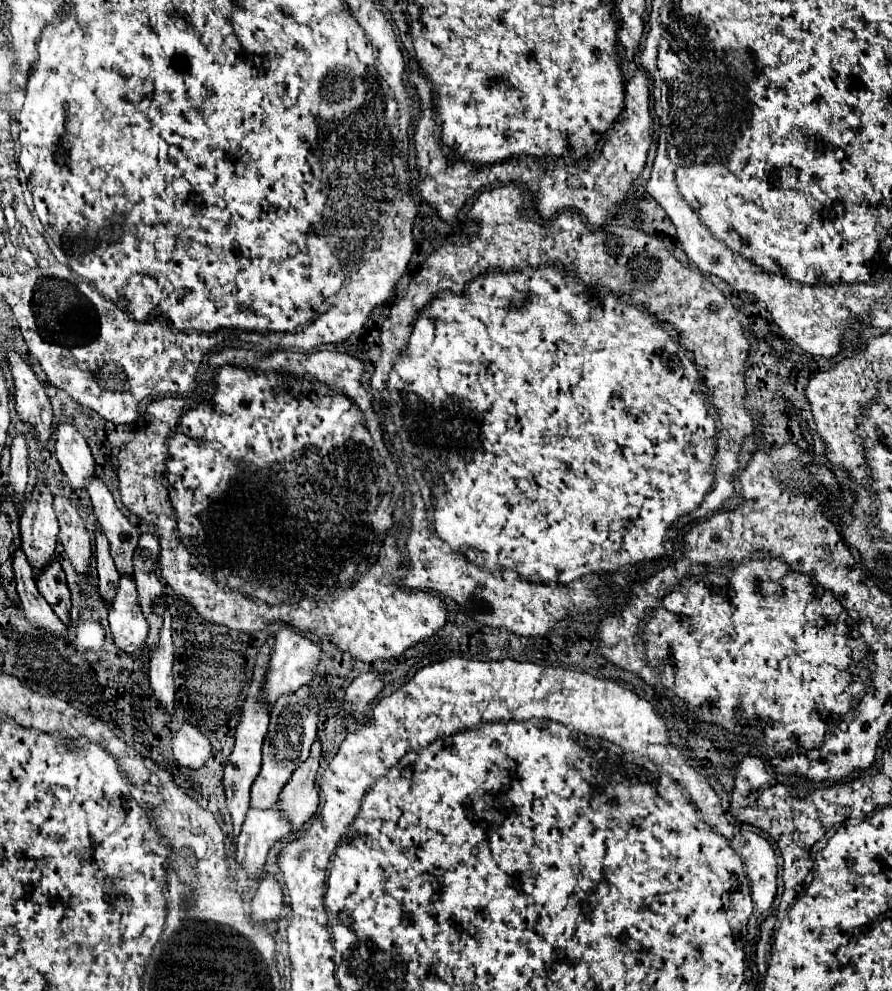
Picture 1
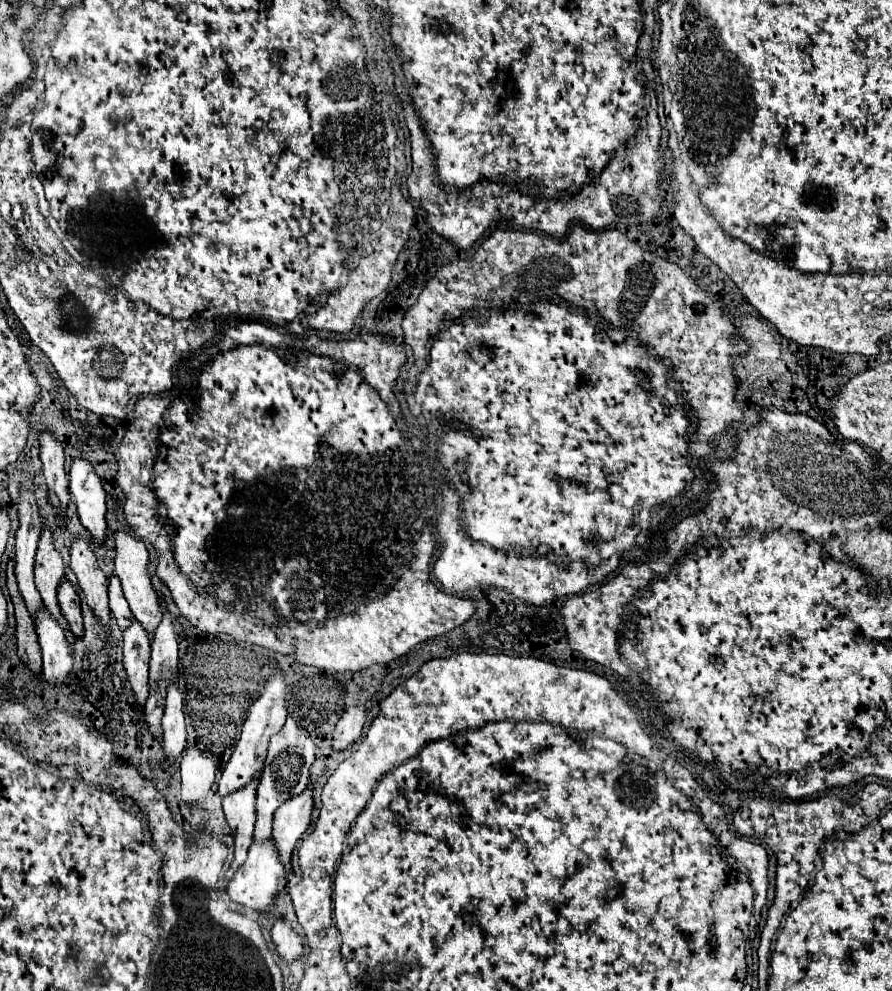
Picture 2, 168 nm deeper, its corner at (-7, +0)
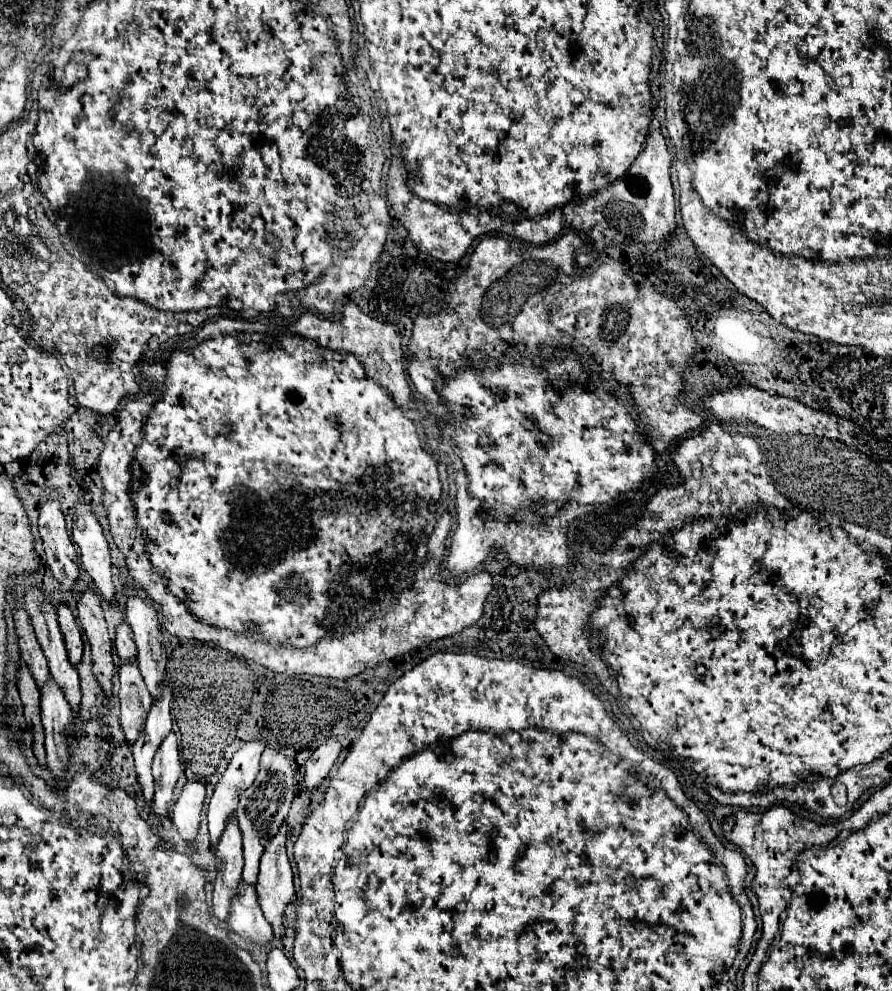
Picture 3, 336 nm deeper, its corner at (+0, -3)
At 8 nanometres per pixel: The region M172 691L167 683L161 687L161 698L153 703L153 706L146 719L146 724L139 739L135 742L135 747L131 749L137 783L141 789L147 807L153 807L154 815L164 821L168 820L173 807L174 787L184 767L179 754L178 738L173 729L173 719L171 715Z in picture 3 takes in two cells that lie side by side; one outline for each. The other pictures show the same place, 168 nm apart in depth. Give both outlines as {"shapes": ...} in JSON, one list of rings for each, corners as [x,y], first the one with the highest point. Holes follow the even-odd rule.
{"shapes":[[[[167,683],[161,687],[161,698],[153,703],[146,719],[146,724],[135,747],[131,749],[137,783],[141,789],[145,804],[151,807],[155,793],[155,782],[152,775],[153,758],[157,754],[162,742],[173,731],[171,715],[172,691]]],[[[171,731],[162,742],[160,749],[153,758],[152,775],[155,782],[155,793],[151,807],[154,815],[164,821],[168,820],[173,807],[174,787],[184,767],[179,754],[178,738],[175,731]]]]}

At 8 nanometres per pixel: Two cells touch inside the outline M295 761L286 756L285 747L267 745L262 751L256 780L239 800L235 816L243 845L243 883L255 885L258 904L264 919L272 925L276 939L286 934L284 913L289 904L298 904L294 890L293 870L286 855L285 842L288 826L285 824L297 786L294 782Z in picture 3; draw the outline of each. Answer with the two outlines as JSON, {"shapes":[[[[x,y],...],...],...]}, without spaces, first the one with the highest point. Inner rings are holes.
{"shapes":[[[[267,745],[262,751],[256,780],[239,800],[235,816],[243,845],[243,883],[255,885],[258,881],[259,864],[268,841],[276,836],[281,824],[285,823],[297,786],[294,782],[295,761],[286,756],[285,747]]],[[[283,823],[279,828],[278,834],[268,841],[263,856],[261,856],[259,864],[258,881],[255,888],[257,892],[258,904],[260,904],[261,912],[264,914],[264,919],[272,925],[273,934],[276,939],[281,940],[286,934],[284,927],[284,913],[289,904],[298,904],[299,898],[294,890],[293,870],[289,857],[286,855],[285,842],[288,835],[288,826]]]]}

